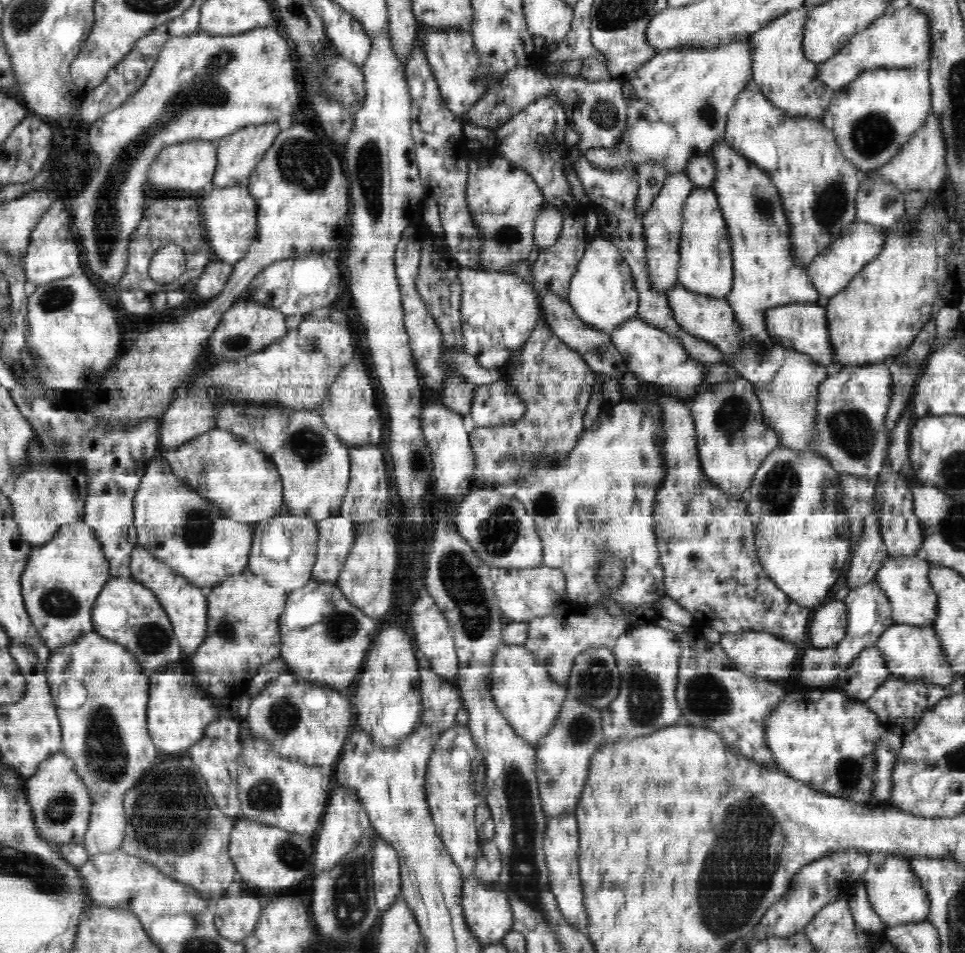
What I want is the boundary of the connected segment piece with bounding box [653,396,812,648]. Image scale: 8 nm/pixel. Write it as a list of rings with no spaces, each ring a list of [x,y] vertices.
[[[667,396],[666,398],[666,482],[662,482],[662,490],[658,492],[658,498],[654,502],[653,519],[656,523],[655,535],[657,538],[657,547],[659,548],[659,557],[661,558],[662,570],[664,571],[664,588],[667,596],[675,600],[680,606],[690,611],[695,618],[703,618],[710,628],[724,634],[739,634],[745,631],[753,631],[754,633],[769,633],[775,638],[784,641],[791,641],[791,644],[798,644],[798,648],[802,648],[802,644],[808,638],[808,622],[811,621],[812,609],[810,607],[800,606],[798,603],[792,602],[790,597],[784,591],[778,588],[778,585],[763,574],[763,568],[759,558],[757,557],[757,548],[755,545],[755,528],[753,521],[749,518],[747,504],[745,498],[731,497],[730,494],[723,493],[707,480],[707,475],[703,473],[701,462],[698,456],[697,438],[695,433],[694,422],[691,416],[691,409],[686,406],[686,400]]]

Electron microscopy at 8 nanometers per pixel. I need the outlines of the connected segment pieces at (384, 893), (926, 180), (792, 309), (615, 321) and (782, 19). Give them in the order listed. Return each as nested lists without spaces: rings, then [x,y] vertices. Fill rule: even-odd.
[[[378,838],[373,850],[375,906],[384,912],[401,896],[401,861],[398,852],[382,838]]]
[[[931,110],[926,117],[926,122],[911,135],[903,150],[878,170],[890,184],[894,184],[904,194],[908,191],[928,192],[944,184],[949,169],[946,162],[945,133],[940,115]]]
[[[798,303],[798,306],[778,306],[778,310],[770,309],[770,334],[782,342],[782,346],[794,346],[794,350],[811,356],[814,362],[828,367],[835,360],[835,353],[830,343],[826,307],[817,303]]]
[[[597,235],[587,242],[584,256],[571,278],[566,297],[585,325],[610,335],[623,322],[636,318],[640,292],[621,250],[606,236]]]
[[[806,3],[788,10],[748,38],[753,58],[753,81],[762,94],[786,114],[820,116],[827,122],[828,107],[835,91],[818,80],[815,62],[806,58],[803,51],[803,32],[811,10]]]

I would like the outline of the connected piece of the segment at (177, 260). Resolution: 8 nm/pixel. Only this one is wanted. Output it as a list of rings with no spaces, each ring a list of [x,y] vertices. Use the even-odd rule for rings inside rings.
[[[168,243],[154,253],[149,266],[149,275],[157,283],[169,283],[182,278],[186,268],[186,259],[184,249],[180,245]]]

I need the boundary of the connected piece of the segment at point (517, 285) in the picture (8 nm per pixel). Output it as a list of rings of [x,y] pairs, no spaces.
[[[459,267],[461,285],[461,322],[463,346],[483,369],[502,371],[514,352],[522,349],[542,318],[539,299],[534,288],[517,274]]]

